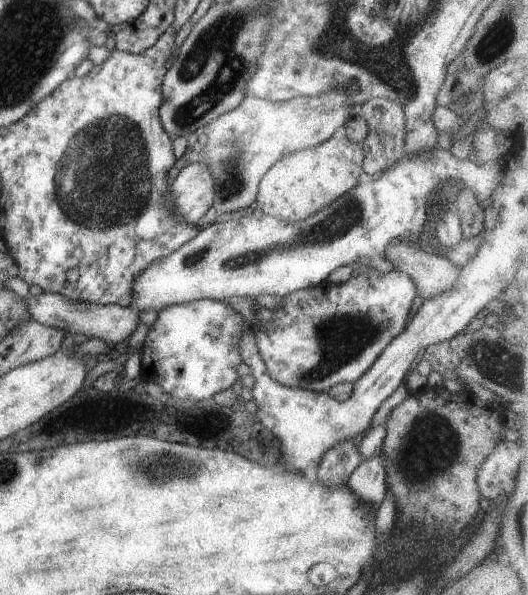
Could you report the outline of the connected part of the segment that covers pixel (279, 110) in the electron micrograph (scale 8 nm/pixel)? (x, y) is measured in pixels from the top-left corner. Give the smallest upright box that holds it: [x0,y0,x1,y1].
[182,90,357,215]

